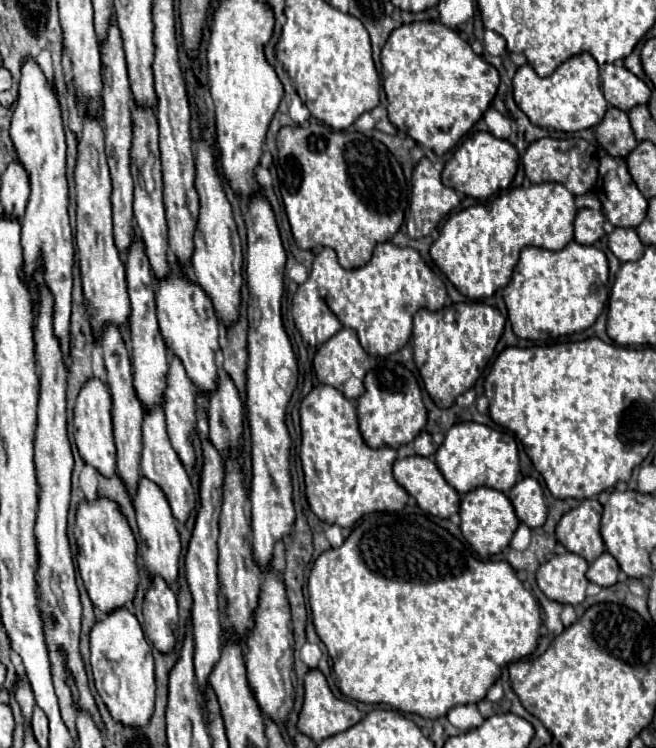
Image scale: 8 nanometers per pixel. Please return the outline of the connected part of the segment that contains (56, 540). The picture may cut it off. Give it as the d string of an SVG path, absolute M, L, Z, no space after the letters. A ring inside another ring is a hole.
M35 272L35 280L41 288L41 314L35 324L35 356L39 364L39 380L41 380L41 392L39 392L39 416L37 416L37 432L35 432L35 468L37 468L37 482L39 482L39 512L37 512L37 524L35 524L35 536L37 536L37 552L39 552L39 564L37 564L37 586L39 586L39 606L41 614L45 618L45 634L49 642L49 658L53 662L53 682L57 686L57 698L61 702L61 716L65 718L65 724L69 730L75 732L73 722L73 700L69 698L69 688L65 686L65 670L61 670L61 662L73 670L73 678L77 678L77 688L81 690L81 706L93 714L93 720L101 730L103 722L99 718L95 700L87 688L87 676L83 670L81 654L79 654L79 632L81 632L81 602L79 602L79 590L75 584L75 566L73 556L67 540L67 510L69 510L69 494L71 494L71 470L73 470L73 456L71 456L71 444L67 438L67 416L65 416L65 390L67 390L67 364L63 360L59 342L53 334L53 298L51 292L43 286L43 274ZM49 614L57 614L57 626L49 622ZM57 646L65 650L63 654L57 654Z

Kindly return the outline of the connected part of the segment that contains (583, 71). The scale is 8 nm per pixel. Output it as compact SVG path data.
M583 52L567 62L563 62L551 76L541 78L537 72L523 64L513 78L515 102L529 116L529 120L541 128L551 128L559 132L577 132L597 126L605 116L607 102L601 92L601 78L597 62L591 54Z

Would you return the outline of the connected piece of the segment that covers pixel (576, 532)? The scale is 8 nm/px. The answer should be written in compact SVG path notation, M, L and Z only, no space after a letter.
M597 498L583 500L577 508L563 514L557 524L557 540L573 554L593 562L605 552L603 538L599 532L603 506Z

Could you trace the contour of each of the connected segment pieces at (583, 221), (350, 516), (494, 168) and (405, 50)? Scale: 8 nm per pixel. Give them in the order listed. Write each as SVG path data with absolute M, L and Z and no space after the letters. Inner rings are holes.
M581 208L575 220L575 240L579 244L597 242L605 234L603 224L605 224L605 214L601 210Z
M315 386L301 402L301 462L305 474L305 494L315 516L329 524L351 528L361 516L371 512L401 512L407 504L407 490L393 478L397 450L391 446L369 448L357 426L357 410L333 386Z
M475 132L473 136L465 138L459 144L459 148L453 152L453 156L447 160L443 168L443 184L461 194L487 200L499 194L501 190L509 188L517 172L517 164L519 164L519 154L511 142L495 138L491 132Z
M411 22L393 30L381 50L381 64L391 124L439 156L475 126L499 86L495 66L477 56L459 32L441 22Z

